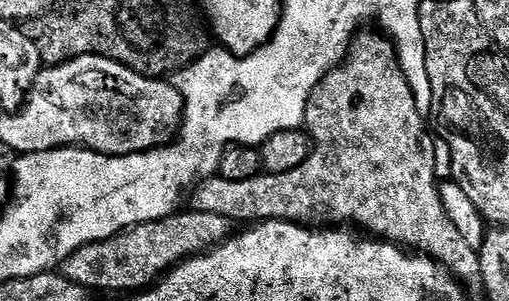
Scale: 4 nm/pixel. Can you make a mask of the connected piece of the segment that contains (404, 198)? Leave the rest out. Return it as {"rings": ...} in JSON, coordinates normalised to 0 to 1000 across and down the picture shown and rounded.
{"rings":[[[727,96],[705,100],[688,146],[688,163],[682,169],[678,196],[662,223],[654,223],[625,272],[621,296],[613,296],[613,309],[605,322],[601,339],[601,402],[597,412],[613,478],[605,535],[597,535],[597,548],[589,548],[589,561],[574,561],[574,575],[542,575],[540,581],[517,575],[495,588],[487,601],[440,601],[426,588],[401,595],[387,621],[379,625],[379,698],[399,701],[401,708],[432,708],[432,721],[448,721],[454,734],[477,728],[477,744],[483,748],[525,728],[548,728],[560,741],[591,741],[595,748],[695,748],[688,741],[705,741],[719,764],[713,771],[725,774],[729,784],[762,807],[778,807],[784,821],[796,821],[807,837],[845,850],[845,857],[857,864],[868,884],[878,887],[898,937],[910,947],[925,947],[923,940],[931,937],[937,944],[947,920],[939,834],[933,811],[912,801],[910,781],[904,777],[904,761],[896,761],[896,748],[888,748],[888,721],[880,721],[880,708],[872,694],[872,668],[861,638],[864,595],[853,585],[853,555],[845,545],[843,522],[837,518],[837,422],[829,412],[833,372],[817,349],[817,322],[809,309],[796,249],[790,246],[790,223],[782,213],[782,183],[774,163],[774,146],[766,140],[764,126],[745,113],[741,100],[735,100],[737,106],[719,100]]]}

